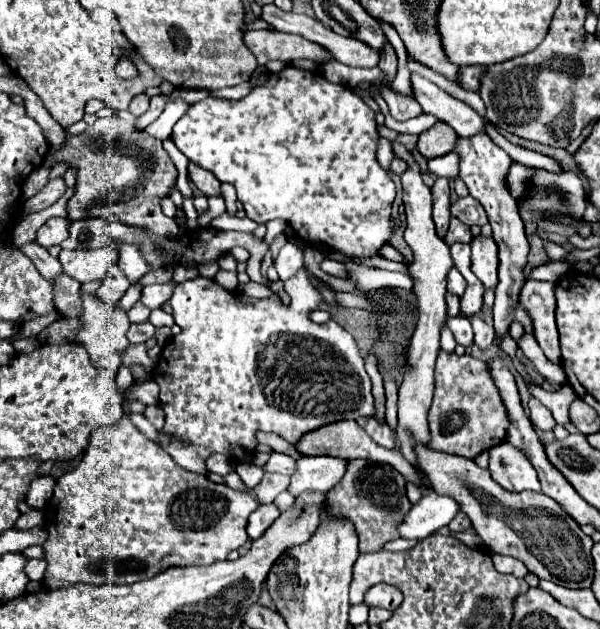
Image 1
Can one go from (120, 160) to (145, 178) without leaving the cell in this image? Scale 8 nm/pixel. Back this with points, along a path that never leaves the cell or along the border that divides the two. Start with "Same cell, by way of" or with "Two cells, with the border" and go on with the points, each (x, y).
Same cell, by way of (131, 174)

